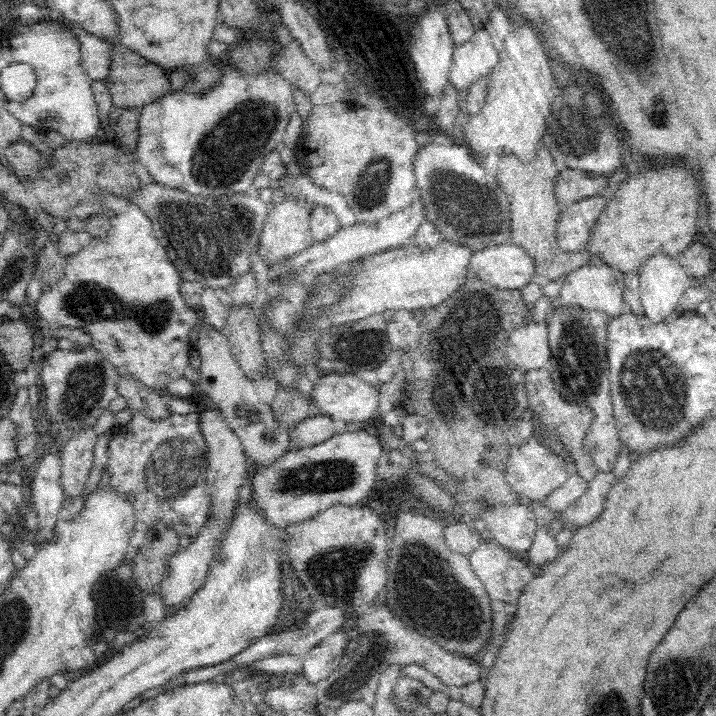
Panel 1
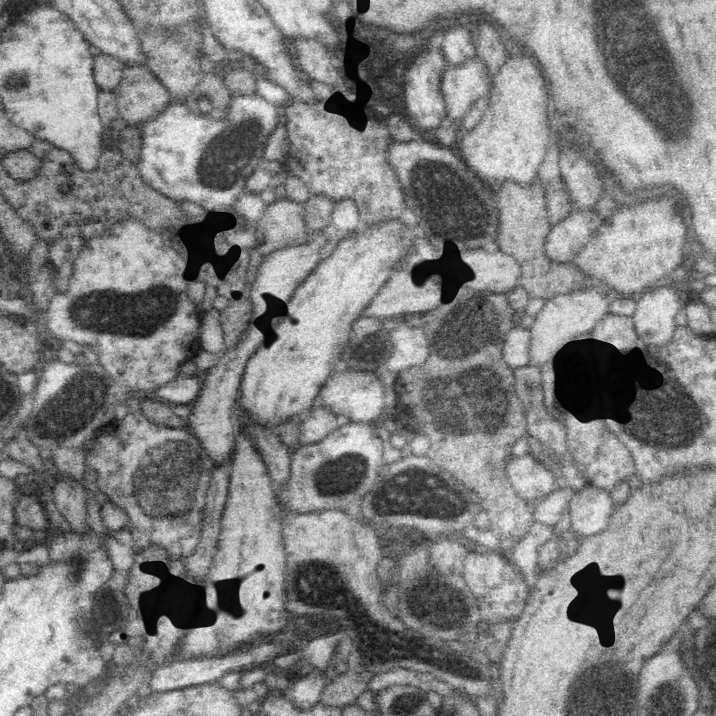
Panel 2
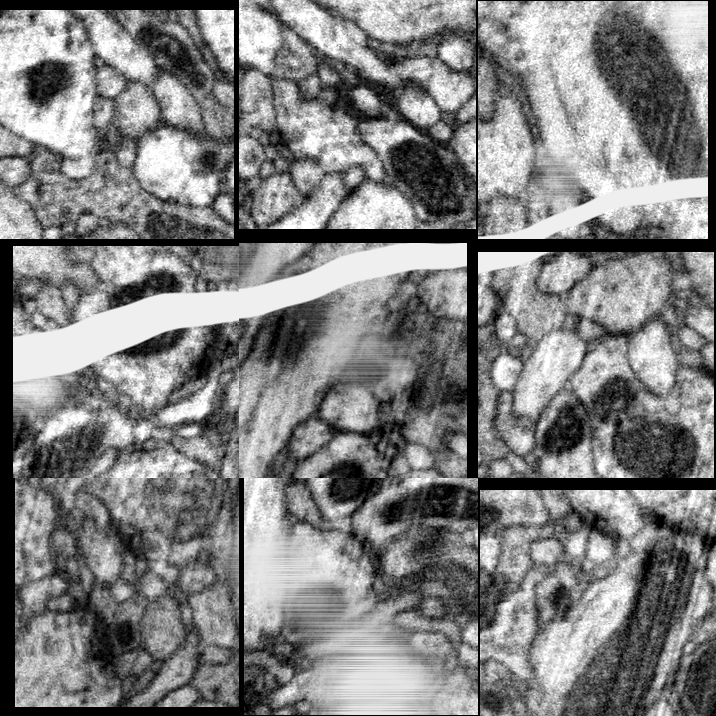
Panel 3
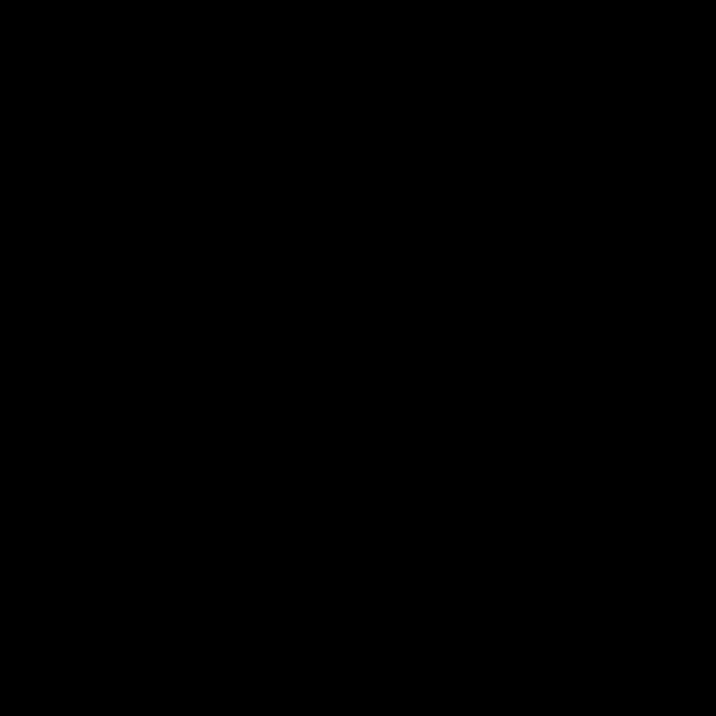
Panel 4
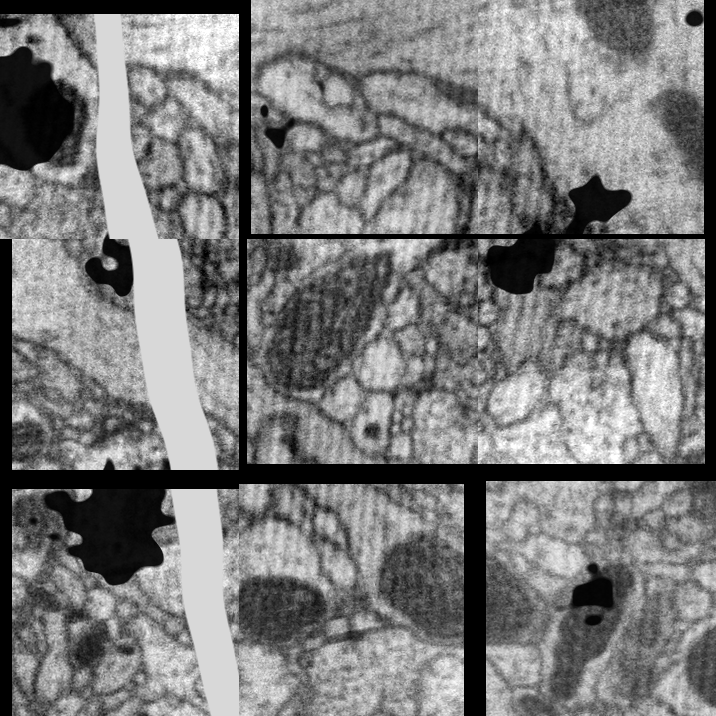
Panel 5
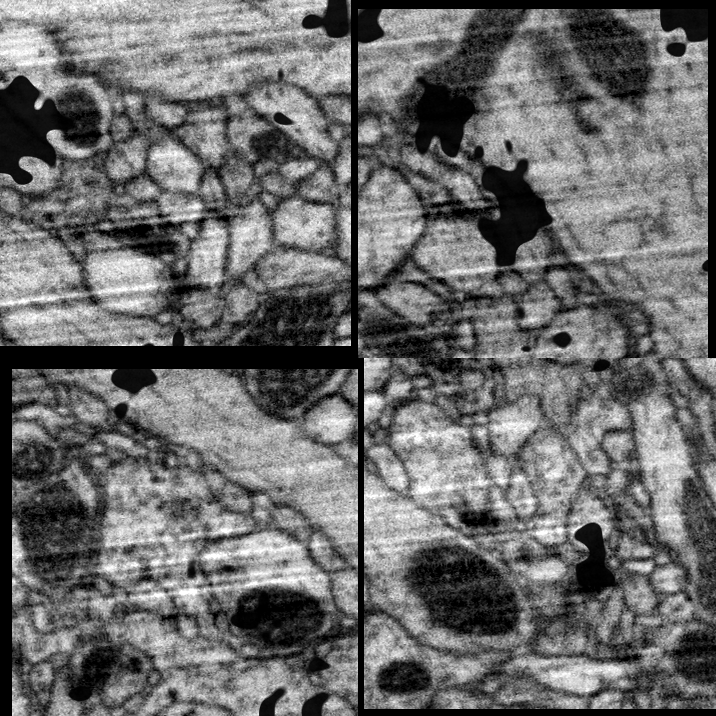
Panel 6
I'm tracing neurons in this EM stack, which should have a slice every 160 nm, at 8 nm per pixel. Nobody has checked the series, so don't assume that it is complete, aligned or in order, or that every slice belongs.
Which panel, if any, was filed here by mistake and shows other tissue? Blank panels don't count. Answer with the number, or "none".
none

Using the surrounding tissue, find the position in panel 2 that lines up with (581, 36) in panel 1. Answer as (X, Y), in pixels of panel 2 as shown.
(581, 36)

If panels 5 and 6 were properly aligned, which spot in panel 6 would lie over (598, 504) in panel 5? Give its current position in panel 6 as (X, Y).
(579, 495)

